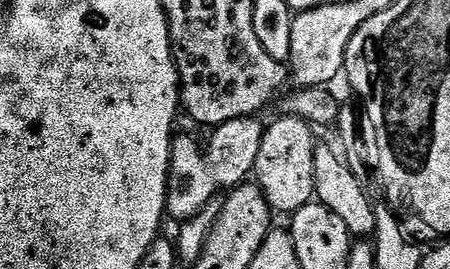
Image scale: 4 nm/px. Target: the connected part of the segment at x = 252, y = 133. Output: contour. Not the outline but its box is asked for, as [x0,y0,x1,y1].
[167,116,265,222]

